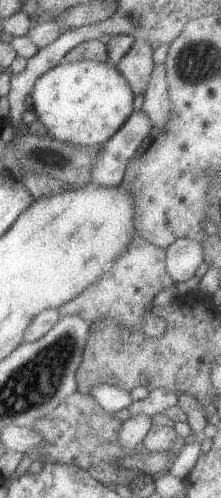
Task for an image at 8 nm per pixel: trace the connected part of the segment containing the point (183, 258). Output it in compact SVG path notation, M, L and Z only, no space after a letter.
M187 238L176 239L165 247L164 253L165 269L175 284L193 277L195 269L203 261L200 243Z

